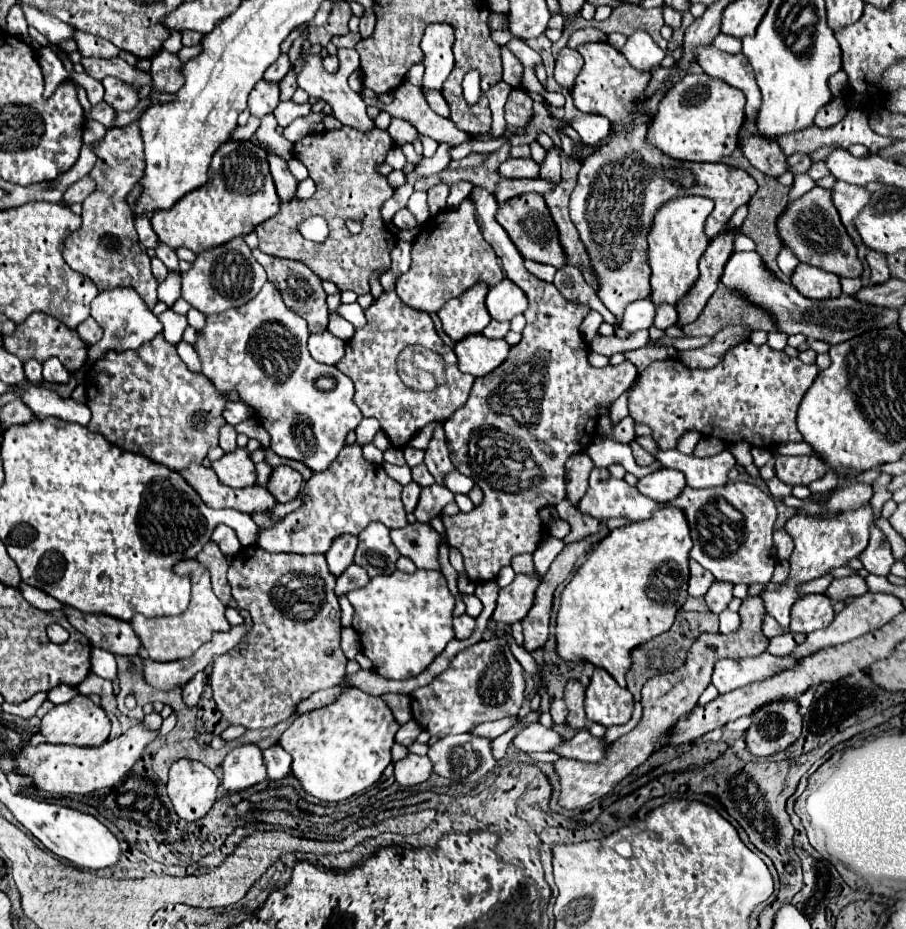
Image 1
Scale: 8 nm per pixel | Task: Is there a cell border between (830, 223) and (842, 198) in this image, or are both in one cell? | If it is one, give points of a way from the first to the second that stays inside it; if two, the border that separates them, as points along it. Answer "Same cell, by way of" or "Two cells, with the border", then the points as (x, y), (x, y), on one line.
Two cells, with the border (831, 190), (833, 205), (839, 212), (841, 221), (846, 227), (846, 232), (849, 232), (854, 244), (857, 246), (859, 259), (862, 260)

